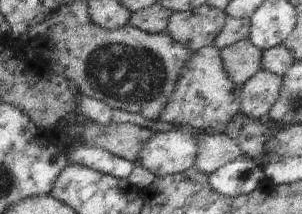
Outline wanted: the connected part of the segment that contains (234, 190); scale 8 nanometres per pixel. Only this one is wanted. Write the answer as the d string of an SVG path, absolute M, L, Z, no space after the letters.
M250 158L231 161L208 175L214 191L229 198L254 191L264 178L262 166Z

